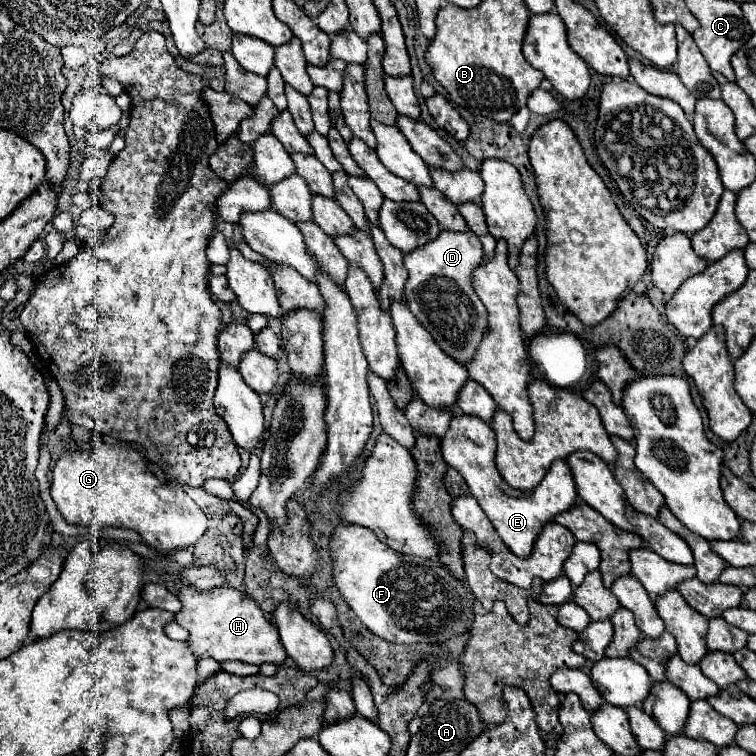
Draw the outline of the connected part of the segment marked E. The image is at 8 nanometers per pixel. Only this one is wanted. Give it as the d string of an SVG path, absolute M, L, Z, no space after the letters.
M453 416L449 430L441 438L441 452L449 466L453 466L467 482L471 494L483 508L485 516L495 526L497 534L505 542L505 546L517 556L529 556L533 550L533 540L537 538L543 524L551 522L557 514L575 506L577 490L569 466L565 460L555 460L549 474L537 484L533 490L517 490L511 488L499 474L495 466L495 432L489 428L487 422L479 420L477 416Z

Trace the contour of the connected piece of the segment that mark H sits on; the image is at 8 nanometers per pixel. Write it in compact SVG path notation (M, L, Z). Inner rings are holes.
M189 586L177 588L177 598L181 600L181 610L175 612L175 622L187 628L187 646L197 658L213 658L217 662L239 660L247 664L271 662L275 666L283 664L287 652L279 640L277 628L265 620L263 612L245 592L231 586L219 586L211 590L195 590Z

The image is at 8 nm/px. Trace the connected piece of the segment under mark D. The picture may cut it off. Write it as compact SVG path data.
M443 230L435 242L411 250L403 256L403 264L409 272L405 284L405 302L433 340L443 348L445 354L465 364L473 358L483 332L487 328L485 306L471 286L471 270L483 262L483 246L479 238L467 232Z

